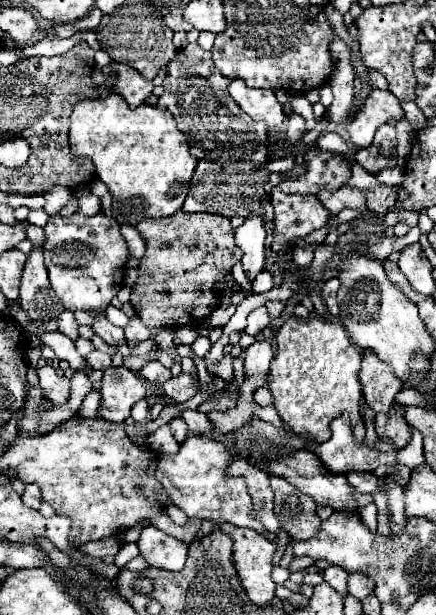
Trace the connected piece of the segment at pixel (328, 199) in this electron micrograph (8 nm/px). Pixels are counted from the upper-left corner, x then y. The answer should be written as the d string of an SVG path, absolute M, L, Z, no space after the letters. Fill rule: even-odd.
M343 185L335 191L329 191L325 187L321 187L317 191L317 197L321 199L321 203L331 211L331 213L339 213L345 207L353 207L353 209L365 209L365 193L357 191L355 187Z

